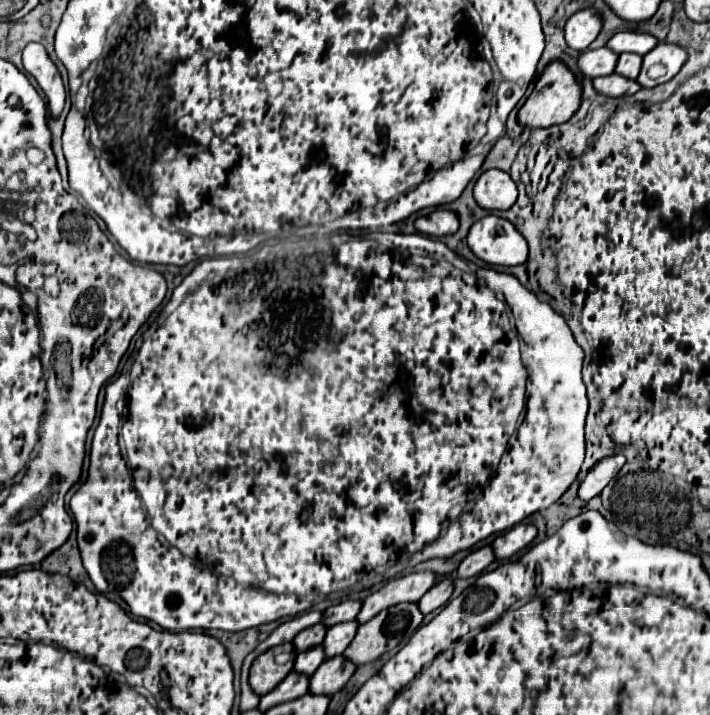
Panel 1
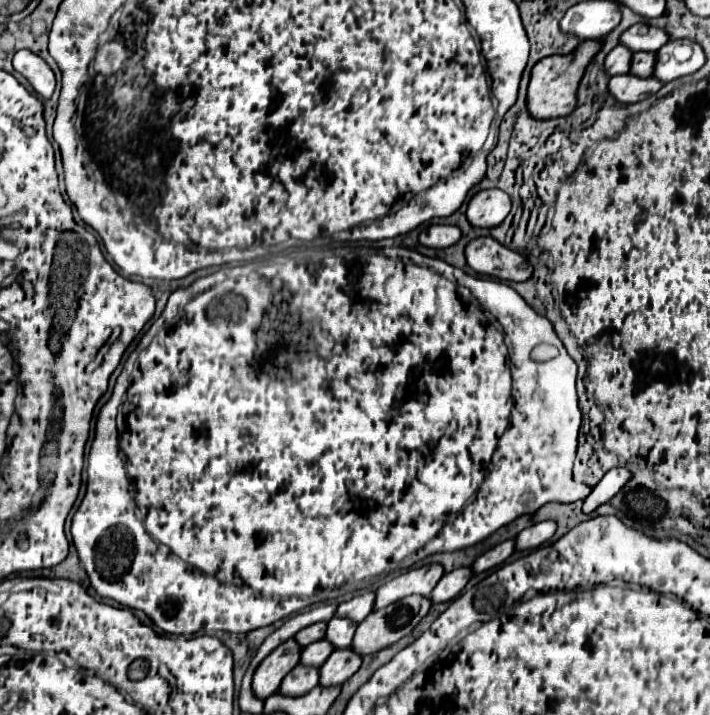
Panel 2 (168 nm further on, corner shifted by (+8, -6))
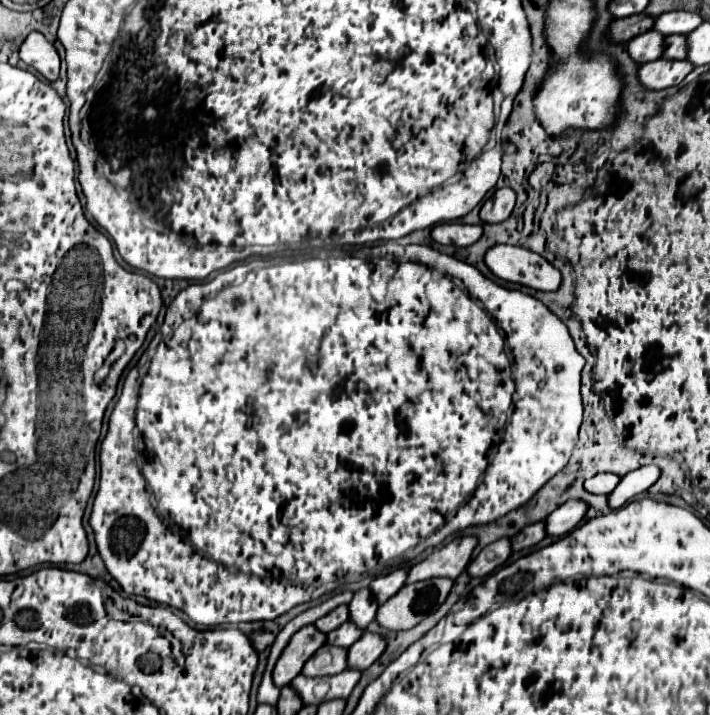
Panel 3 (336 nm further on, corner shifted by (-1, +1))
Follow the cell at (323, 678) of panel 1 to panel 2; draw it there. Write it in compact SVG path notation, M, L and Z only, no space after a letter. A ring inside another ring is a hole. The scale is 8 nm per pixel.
M351 648L335 650L321 666L321 684L341 686L359 670L359 666L361 666L361 654L351 652Z

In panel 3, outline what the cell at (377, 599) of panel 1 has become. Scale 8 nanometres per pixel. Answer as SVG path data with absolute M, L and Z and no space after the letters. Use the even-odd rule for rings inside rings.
M456 537L448 545L440 547L438 551L430 553L426 559L412 565L404 585L424 581L424 579L432 579L432 577L456 579L466 569L474 547L476 547L474 537Z

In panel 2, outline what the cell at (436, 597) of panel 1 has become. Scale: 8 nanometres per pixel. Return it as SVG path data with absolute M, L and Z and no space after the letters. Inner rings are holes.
M463 566L463 568L457 568L453 572L447 572L443 576L443 580L439 580L435 590L431 592L431 600L433 602L449 602L449 600L457 598L471 576L473 576L471 566Z

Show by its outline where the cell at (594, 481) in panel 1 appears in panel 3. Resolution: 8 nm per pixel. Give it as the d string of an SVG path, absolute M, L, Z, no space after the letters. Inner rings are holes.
M646 465L646 467L640 467L636 471L630 471L626 473L622 479L620 479L620 485L616 485L616 489L608 495L608 505L612 509L618 509L622 505L626 505L628 501L632 501L634 497L646 493L646 489L656 483L660 471L656 465Z

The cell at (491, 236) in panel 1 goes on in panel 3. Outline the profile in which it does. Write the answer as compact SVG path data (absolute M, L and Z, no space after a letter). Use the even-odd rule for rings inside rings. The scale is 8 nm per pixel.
M494 245L484 257L490 271L512 283L528 285L538 291L556 291L560 287L560 271L542 255L512 245Z

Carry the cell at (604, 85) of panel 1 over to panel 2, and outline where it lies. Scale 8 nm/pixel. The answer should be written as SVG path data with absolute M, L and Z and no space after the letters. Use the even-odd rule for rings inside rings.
M621 74L609 80L609 92L623 104L641 102L663 88L663 82L657 78L639 78L635 74Z

